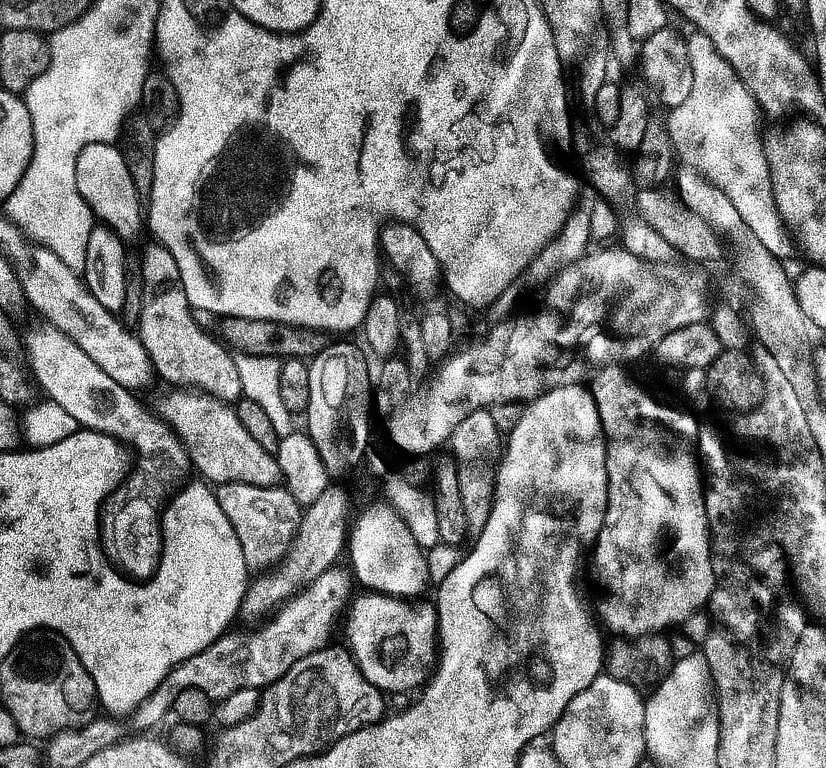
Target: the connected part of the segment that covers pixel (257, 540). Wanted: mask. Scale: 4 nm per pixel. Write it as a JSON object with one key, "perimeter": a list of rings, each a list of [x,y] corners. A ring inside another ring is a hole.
{"perimeter":[[[246,484],[221,485],[216,495],[220,508],[238,534],[249,571],[252,574],[264,574],[264,564],[276,568],[272,560],[276,560],[280,552],[285,552],[284,544],[288,544],[288,536],[293,536],[292,528],[297,531],[300,529],[302,508],[295,497],[284,486],[259,488]],[[294,518],[298,521],[292,524]]]}

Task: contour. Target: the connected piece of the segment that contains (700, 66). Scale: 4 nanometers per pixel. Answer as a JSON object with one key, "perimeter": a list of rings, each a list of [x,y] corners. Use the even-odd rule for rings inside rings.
{"perimeter":[[[704,32],[691,35],[687,39],[689,102],[682,103],[667,115],[671,147],[675,148],[683,165],[698,171],[732,203],[732,220],[726,220],[730,224],[726,224],[724,234],[729,241],[742,242],[750,237],[748,239],[764,246],[773,255],[790,260],[798,248],[793,239],[787,238],[785,227],[776,221],[772,172],[765,156],[762,132],[756,122],[759,111],[738,104],[740,92],[736,72],[710,38],[706,38]]]}

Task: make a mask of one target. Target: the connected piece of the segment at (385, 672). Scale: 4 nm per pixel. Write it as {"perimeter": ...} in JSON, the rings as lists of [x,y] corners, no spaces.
{"perimeter":[[[379,593],[362,594],[355,597],[346,616],[346,636],[352,648],[352,658],[357,662],[368,683],[385,695],[404,694],[427,683],[431,662],[435,659],[439,627],[433,607],[414,608],[414,604],[400,597],[381,596]]]}

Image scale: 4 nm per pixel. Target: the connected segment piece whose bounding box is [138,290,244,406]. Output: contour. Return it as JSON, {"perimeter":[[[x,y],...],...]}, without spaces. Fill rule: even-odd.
{"perimeter":[[[152,290],[145,291],[138,337],[150,354],[153,369],[176,384],[172,386],[195,390],[229,406],[239,405],[244,394],[233,353],[227,352],[210,333],[203,332],[195,318],[187,296],[176,296],[167,290],[155,296]]]}

